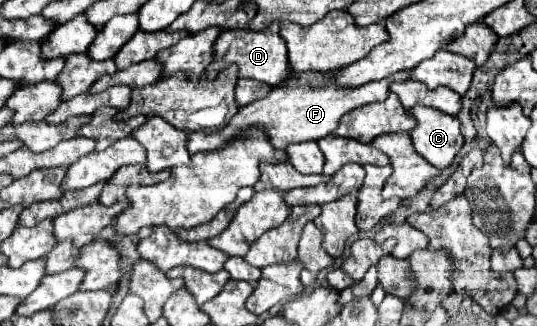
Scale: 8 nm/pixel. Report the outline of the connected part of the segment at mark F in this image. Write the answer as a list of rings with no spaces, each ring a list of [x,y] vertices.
[[[402,71],[396,73],[388,79],[376,81],[376,83],[366,83],[364,87],[336,87],[332,81],[324,81],[322,73],[302,73],[300,77],[292,79],[288,87],[274,87],[272,93],[264,99],[258,99],[256,103],[248,103],[246,107],[240,107],[238,113],[230,119],[230,123],[212,135],[200,135],[200,133],[188,133],[186,139],[186,149],[190,155],[198,151],[218,151],[224,149],[226,145],[234,143],[242,131],[246,129],[258,129],[262,131],[270,145],[274,149],[284,149],[288,143],[298,143],[298,141],[310,141],[310,139],[322,139],[326,135],[332,135],[334,129],[338,127],[338,121],[344,113],[350,109],[356,109],[366,103],[374,101],[384,101],[388,95],[388,85],[394,83],[396,79],[408,79],[410,73]]]

